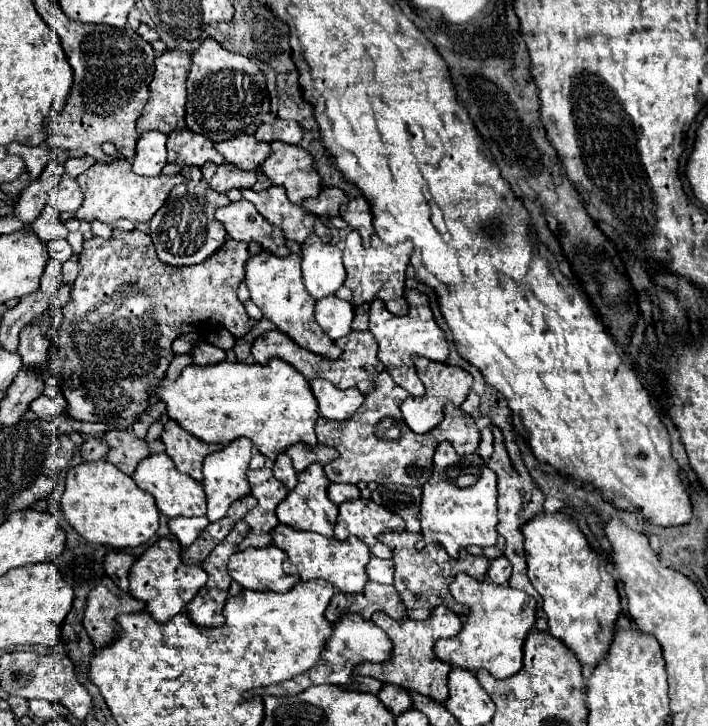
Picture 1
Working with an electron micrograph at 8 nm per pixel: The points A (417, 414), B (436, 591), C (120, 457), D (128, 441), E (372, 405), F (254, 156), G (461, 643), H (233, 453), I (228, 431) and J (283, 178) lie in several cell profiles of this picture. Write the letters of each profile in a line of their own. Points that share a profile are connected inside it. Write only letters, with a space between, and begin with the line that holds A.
A
B
C D
E
F
G
H
I
J

